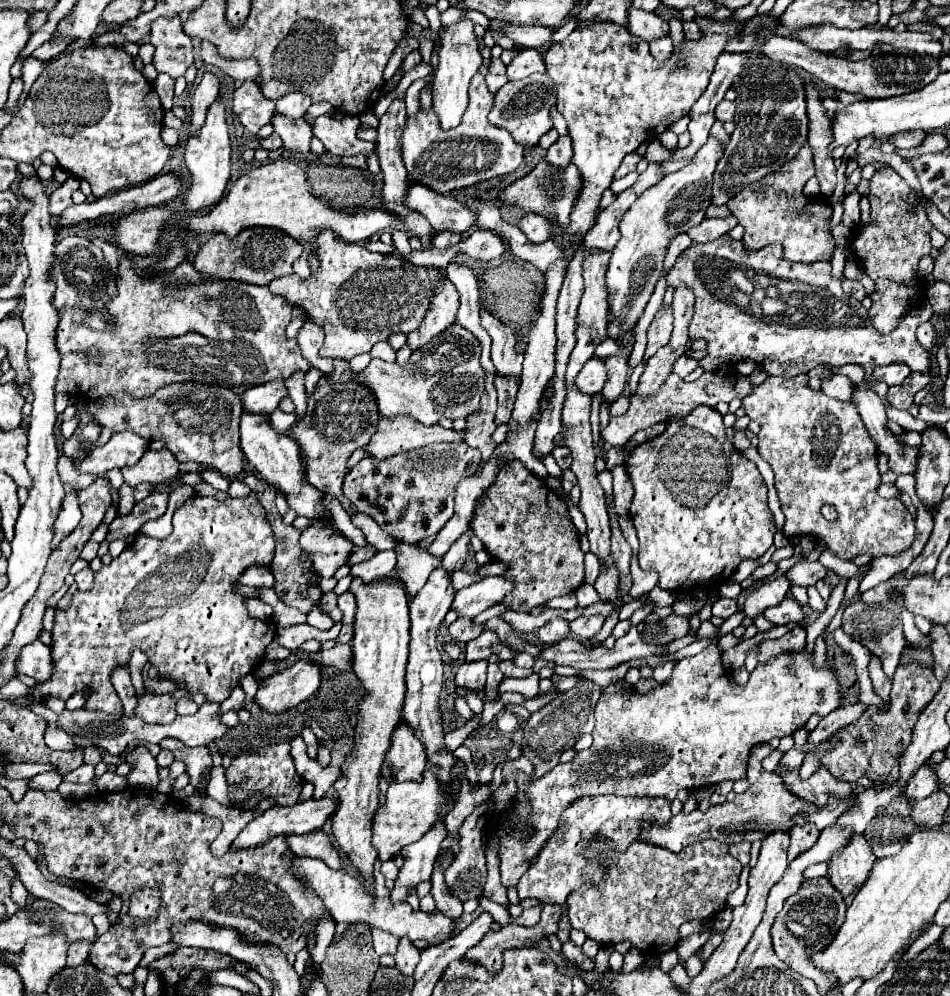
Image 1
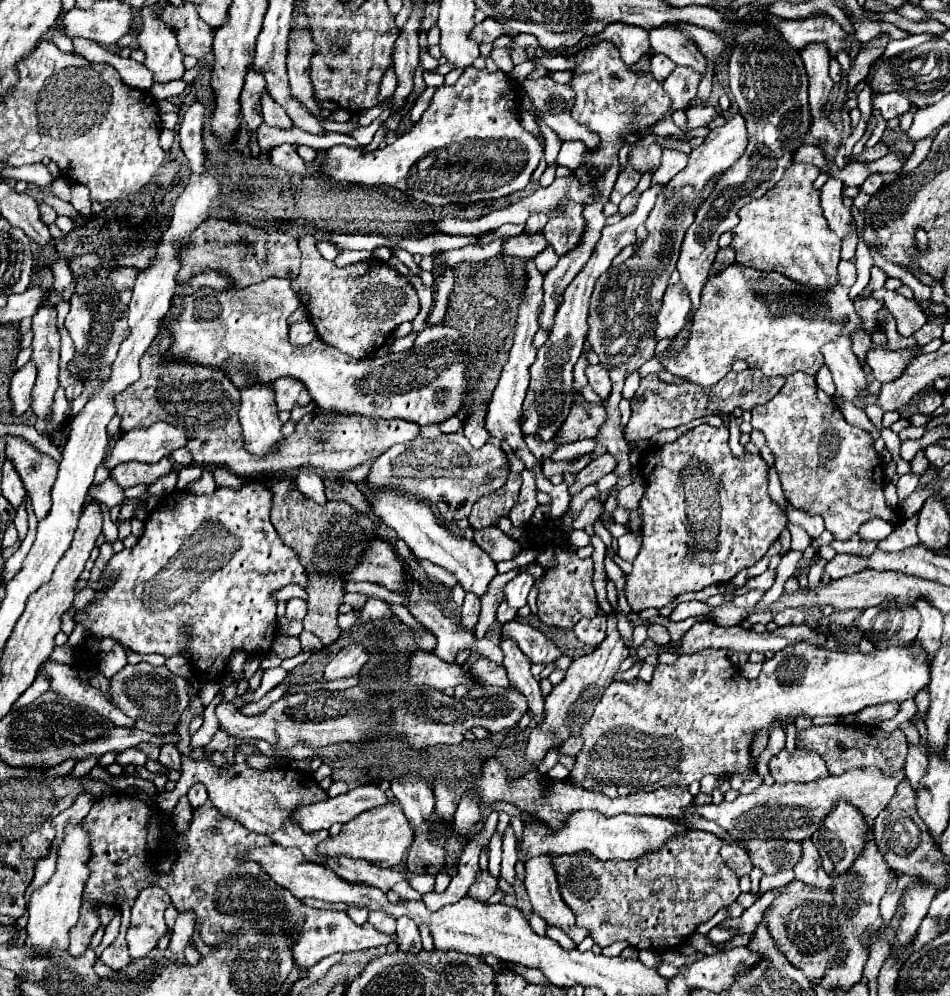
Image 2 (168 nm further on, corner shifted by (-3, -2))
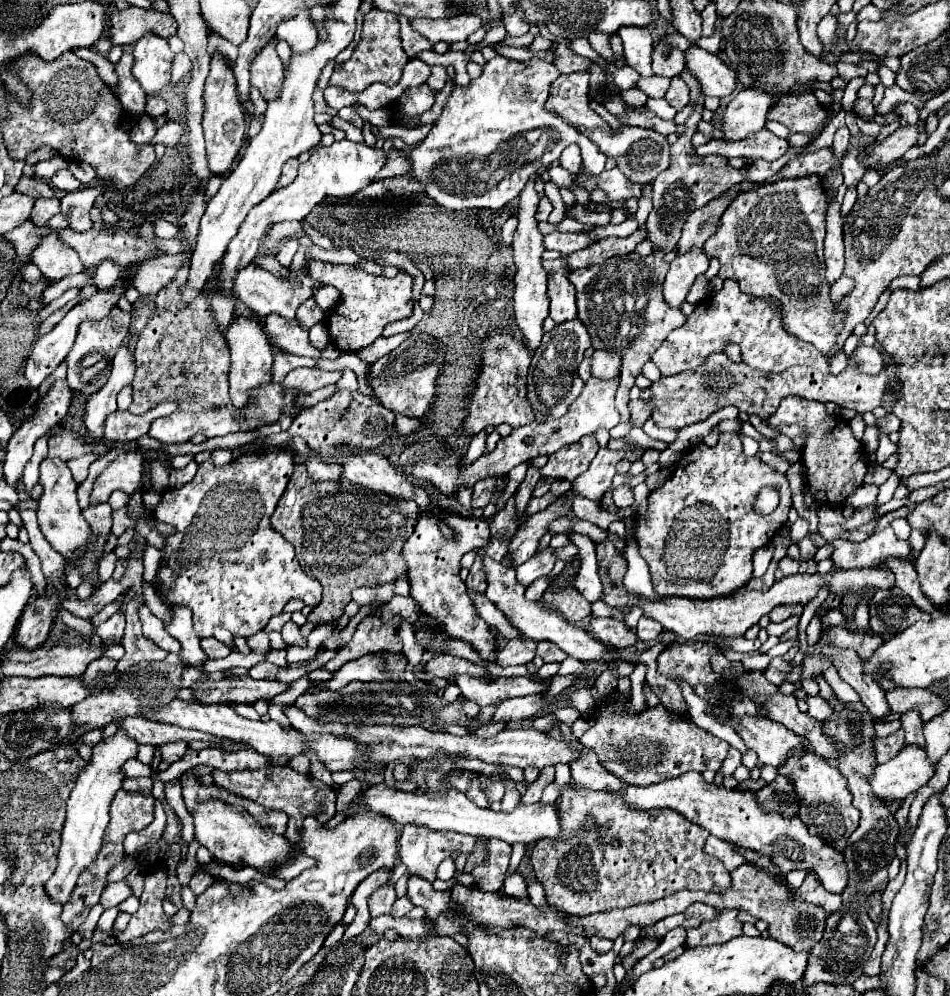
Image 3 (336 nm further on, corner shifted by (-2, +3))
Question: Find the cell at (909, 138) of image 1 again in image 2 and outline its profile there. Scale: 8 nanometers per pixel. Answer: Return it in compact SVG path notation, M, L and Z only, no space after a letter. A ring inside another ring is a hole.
M879 141L875 147L865 149L865 151L857 157L857 161L861 161L861 163L871 163L871 161L881 159L881 157L883 157L883 155L887 155L887 153L889 153L889 145L887 145L887 143L883 143L883 141Z

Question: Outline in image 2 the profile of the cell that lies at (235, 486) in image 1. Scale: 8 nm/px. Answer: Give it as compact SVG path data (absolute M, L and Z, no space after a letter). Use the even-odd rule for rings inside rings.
M221 467L213 469L213 477L215 477L217 487L229 487L229 489L235 489L235 487L243 487L243 485L245 485L241 477L237 477L237 475L233 475L231 471L221 469Z

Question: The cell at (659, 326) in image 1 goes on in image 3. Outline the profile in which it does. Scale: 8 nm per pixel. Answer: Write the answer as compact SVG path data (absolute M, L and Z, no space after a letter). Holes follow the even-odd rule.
M688 250L688 254L676 254L670 262L670 270L664 280L664 298L670 306L680 306L698 274L708 270L710 262L702 250Z

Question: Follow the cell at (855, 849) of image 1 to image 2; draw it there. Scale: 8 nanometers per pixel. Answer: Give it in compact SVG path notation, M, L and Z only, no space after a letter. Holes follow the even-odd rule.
M839 801L837 807L825 817L823 827L817 833L813 833L811 839L821 853L821 865L829 877L835 879L837 875L845 875L847 867L853 865L857 857L861 857L861 851L865 849L865 831L867 831L867 823L863 815L847 801Z

